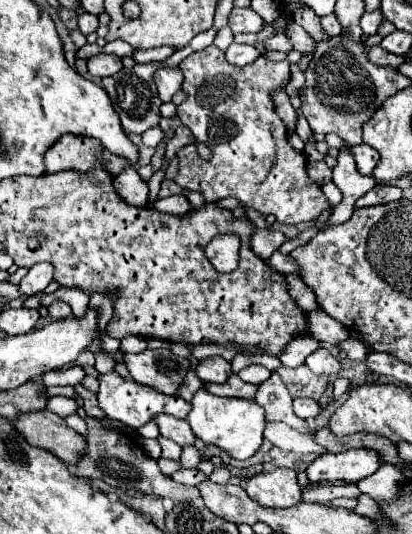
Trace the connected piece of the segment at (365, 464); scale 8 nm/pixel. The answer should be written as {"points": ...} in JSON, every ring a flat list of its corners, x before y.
{"points":[[359,448,341,454,323,454,307,466,307,478,313,484,319,482,359,482,379,468,379,456,375,450]]}

